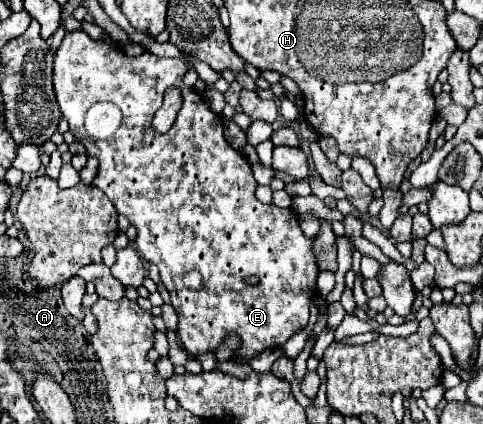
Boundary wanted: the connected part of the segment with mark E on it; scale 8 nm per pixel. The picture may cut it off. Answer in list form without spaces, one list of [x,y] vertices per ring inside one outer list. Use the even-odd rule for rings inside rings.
[[[73,31],[73,33],[67,33],[67,35],[65,35],[61,47],[59,47],[57,53],[55,53],[53,86],[57,103],[59,103],[59,107],[61,107],[61,113],[63,113],[63,117],[69,121],[69,131],[75,135],[75,139],[79,139],[79,141],[85,145],[89,157],[97,157],[97,159],[99,159],[99,173],[97,173],[97,177],[93,179],[93,185],[99,187],[99,189],[111,199],[111,203],[115,205],[115,209],[117,209],[119,215],[125,215],[125,217],[131,221],[131,225],[137,227],[139,235],[137,235],[137,239],[135,239],[135,247],[139,249],[139,253],[141,253],[149,263],[155,261],[157,267],[159,267],[161,283],[163,283],[165,289],[169,291],[169,295],[171,295],[171,305],[173,305],[173,309],[175,309],[177,315],[179,315],[177,337],[179,337],[179,341],[183,343],[185,351],[187,351],[189,355],[199,355],[199,353],[205,353],[205,351],[215,351],[217,345],[219,345],[229,333],[237,333],[237,335],[241,337],[241,341],[243,341],[243,347],[241,347],[239,351],[235,351],[235,361],[237,361],[237,363],[245,363],[245,361],[249,361],[251,357],[255,357],[257,353],[261,353],[261,351],[265,351],[265,349],[269,349],[269,347],[281,347],[293,333],[297,333],[299,329],[303,329],[303,327],[307,325],[307,321],[309,321],[309,301],[313,299],[315,289],[317,289],[319,267],[317,267],[317,261],[315,261],[315,255],[313,255],[313,239],[307,239],[307,237],[303,235],[303,231],[301,231],[301,227],[299,227],[299,221],[297,221],[297,217],[293,215],[293,211],[291,211],[291,209],[281,209],[281,207],[275,207],[275,205],[263,205],[263,203],[259,203],[259,201],[255,199],[257,181],[253,179],[251,165],[249,165],[247,159],[245,159],[239,151],[235,151],[235,149],[227,143],[227,139],[223,137],[223,121],[219,119],[219,115],[209,109],[207,101],[205,101],[201,95],[197,95],[191,87],[187,87],[187,85],[183,83],[183,77],[185,77],[187,71],[189,71],[189,67],[183,63],[183,59],[159,59],[159,57],[155,57],[155,55],[149,53],[149,51],[145,51],[145,53],[139,55],[139,57],[129,57],[129,55],[125,55],[125,51],[123,51],[121,47],[117,47],[117,45],[107,45],[107,43],[93,41],[85,31]],[[171,85],[181,87],[181,91],[183,91],[183,107],[181,107],[181,111],[179,111],[179,115],[177,115],[175,125],[173,125],[165,135],[161,135],[161,133],[157,133],[157,131],[151,127],[151,121],[153,121],[155,111],[161,107],[165,89],[171,87]],[[99,101],[109,101],[109,103],[117,105],[117,107],[121,109],[121,113],[123,113],[123,123],[121,123],[121,127],[119,127],[119,129],[115,131],[115,135],[109,137],[109,139],[89,139],[89,135],[87,135],[87,131],[85,131],[85,127],[83,127],[83,119],[85,119],[85,113],[87,113],[89,105],[99,103]],[[191,269],[197,269],[197,271],[201,271],[201,275],[203,275],[203,289],[199,289],[199,291],[191,291],[191,289],[187,289],[187,287],[181,283],[181,281],[183,281],[183,275],[185,275],[187,271],[191,271]],[[249,275],[259,277],[259,285],[257,285],[257,287],[251,287],[251,285],[247,285],[247,283],[243,281],[243,279],[249,277]]]

